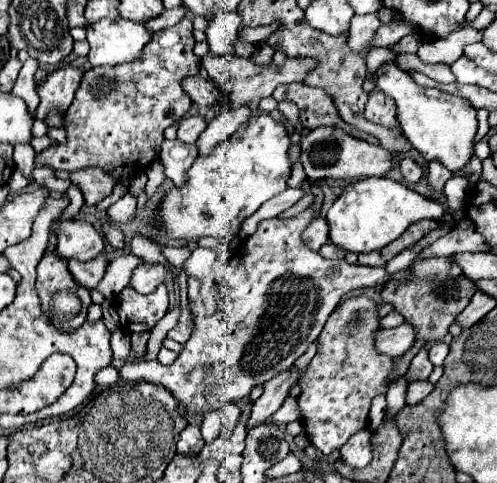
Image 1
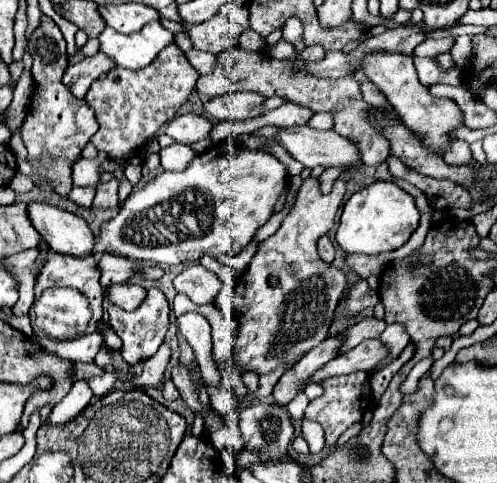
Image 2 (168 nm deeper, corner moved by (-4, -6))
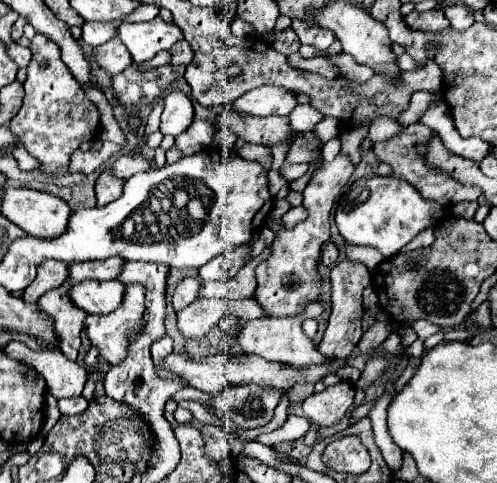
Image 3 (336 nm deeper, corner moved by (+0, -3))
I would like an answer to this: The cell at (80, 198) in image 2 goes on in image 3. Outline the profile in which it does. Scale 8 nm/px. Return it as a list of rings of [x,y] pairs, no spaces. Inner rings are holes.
[[[124,154],[120,156],[116,162],[112,162],[110,166],[112,174],[118,176],[118,178],[128,178],[128,176],[134,176],[136,172],[144,172],[144,170],[150,170],[150,162],[144,158],[144,156],[130,156],[130,154]]]

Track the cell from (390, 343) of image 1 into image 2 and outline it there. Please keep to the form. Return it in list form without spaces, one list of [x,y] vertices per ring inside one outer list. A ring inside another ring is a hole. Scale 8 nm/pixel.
[[[366,339],[360,345],[356,345],[354,349],[342,353],[340,357],[332,359],[324,367],[320,367],[308,379],[308,383],[322,383],[324,379],[348,375],[348,373],[356,373],[356,371],[372,371],[386,355],[388,355],[388,351],[380,339]]]

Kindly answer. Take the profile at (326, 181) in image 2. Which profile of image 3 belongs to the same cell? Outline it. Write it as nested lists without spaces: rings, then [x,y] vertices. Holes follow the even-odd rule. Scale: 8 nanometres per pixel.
[[[364,122],[364,126],[360,126],[360,128],[352,128],[352,130],[346,130],[340,134],[340,140],[342,140],[340,153],[349,156],[354,165],[360,162],[360,156],[362,156],[360,142],[364,140],[366,132],[368,132],[368,122]]]

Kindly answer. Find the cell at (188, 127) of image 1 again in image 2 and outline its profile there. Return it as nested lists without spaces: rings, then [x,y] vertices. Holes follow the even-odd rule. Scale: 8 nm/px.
[[[184,113],[184,115],[178,115],[174,117],[164,133],[170,135],[176,143],[194,143],[194,141],[200,141],[200,139],[208,139],[210,135],[210,129],[212,129],[212,123],[198,115],[198,113]]]

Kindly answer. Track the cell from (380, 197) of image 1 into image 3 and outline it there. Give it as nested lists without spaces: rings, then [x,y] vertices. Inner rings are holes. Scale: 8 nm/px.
[[[374,176],[356,180],[338,200],[336,208],[336,226],[346,244],[372,246],[384,258],[396,256],[402,246],[406,246],[420,230],[436,224],[444,216],[444,208],[436,202],[424,200],[416,188],[406,182],[396,180],[394,176]]]

